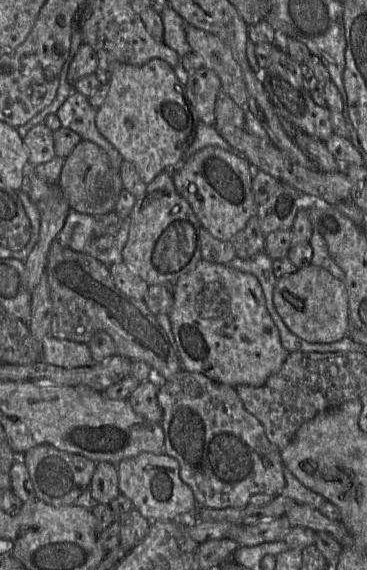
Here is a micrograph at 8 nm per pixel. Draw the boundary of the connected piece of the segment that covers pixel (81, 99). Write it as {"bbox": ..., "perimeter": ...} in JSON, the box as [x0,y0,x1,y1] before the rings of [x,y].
{"bbox":[55,91,124,194],"perimeter":[[[72,91],[55,113],[61,126],[79,134],[82,140],[88,140],[101,147],[108,155],[111,167],[112,185],[117,194],[124,189],[120,167],[124,161],[121,154],[105,139],[95,124],[97,108],[91,106],[88,98],[77,91]]]}

